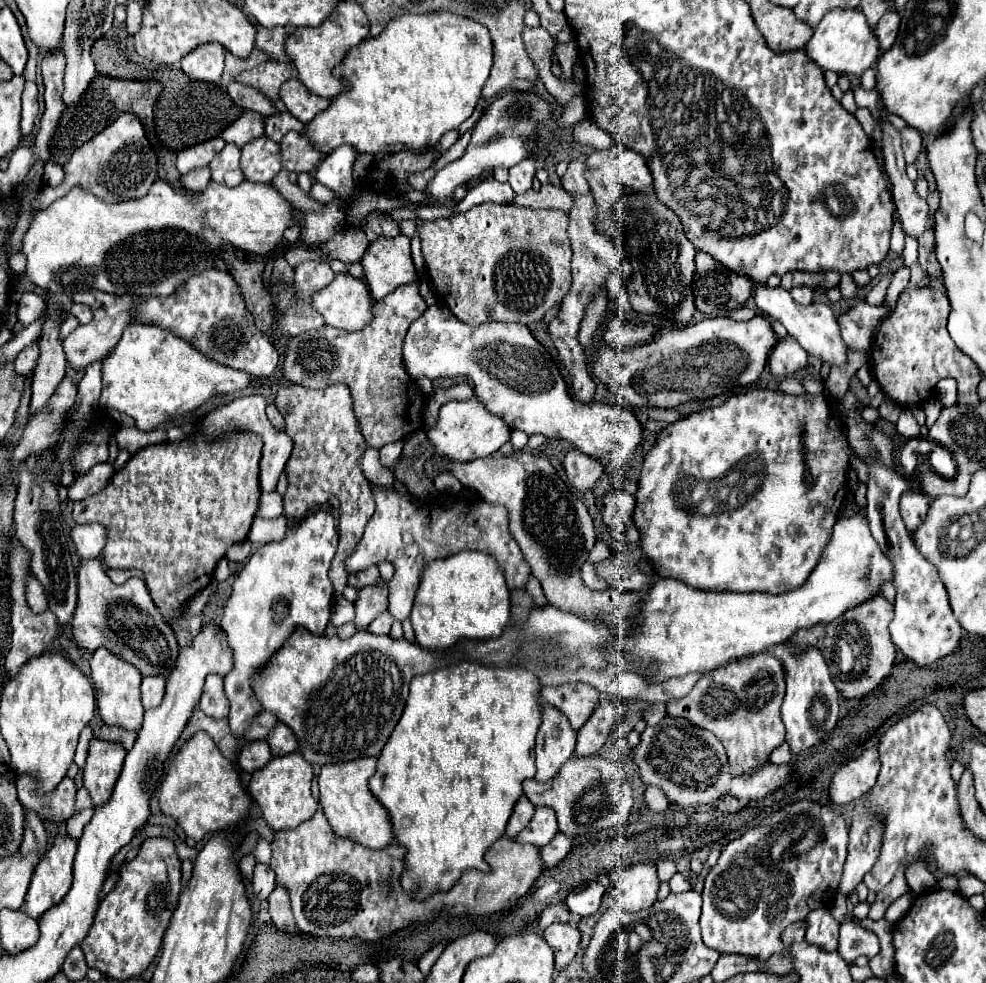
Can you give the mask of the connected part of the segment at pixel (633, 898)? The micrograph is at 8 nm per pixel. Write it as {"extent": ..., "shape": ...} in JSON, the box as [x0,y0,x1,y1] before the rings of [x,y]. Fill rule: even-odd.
{"extent":[608,863,658,911],"shape":[[[638,863],[610,873],[608,893],[624,911],[642,911],[654,905],[658,893],[658,875],[654,863]]]}

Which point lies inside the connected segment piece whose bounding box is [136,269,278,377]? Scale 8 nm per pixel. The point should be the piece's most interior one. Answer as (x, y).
(209, 312)

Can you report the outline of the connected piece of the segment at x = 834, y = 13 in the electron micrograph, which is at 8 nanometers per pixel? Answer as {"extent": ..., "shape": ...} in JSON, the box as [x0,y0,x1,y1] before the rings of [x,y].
{"extent":[806,9,878,77],"shape":[[[832,9],[824,15],[820,25],[814,29],[812,39],[806,45],[808,57],[822,69],[834,71],[838,75],[856,75],[860,77],[866,69],[862,69],[862,59],[870,63],[876,61],[878,55],[878,41],[868,39],[866,33],[866,19],[858,9]]]}

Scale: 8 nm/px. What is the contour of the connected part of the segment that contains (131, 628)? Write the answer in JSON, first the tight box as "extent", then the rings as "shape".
{"extent":[72,559,180,677],"shape":[[[100,559],[82,561],[78,569],[78,605],[72,617],[72,637],[80,649],[94,653],[98,647],[110,649],[120,659],[132,663],[140,673],[168,677],[176,667],[180,647],[172,627],[158,613],[148,587],[142,579],[128,579],[124,585],[114,585]]]}

